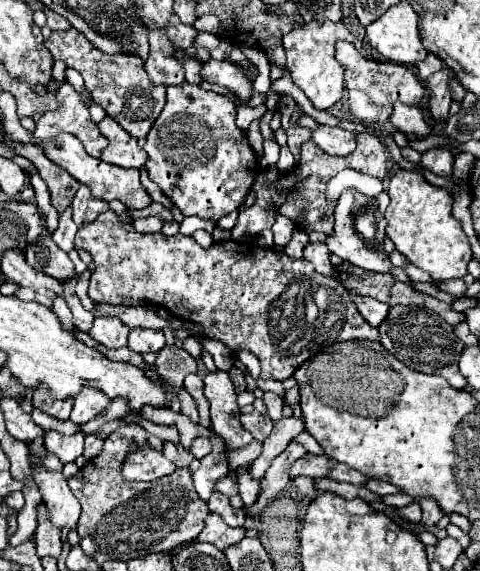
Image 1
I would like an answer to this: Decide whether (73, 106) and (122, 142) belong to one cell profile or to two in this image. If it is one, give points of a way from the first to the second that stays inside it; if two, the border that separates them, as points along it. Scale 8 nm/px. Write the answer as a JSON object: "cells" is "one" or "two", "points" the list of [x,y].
{"cells":"two","points":[[98,124],[101,134],[105,136],[105,138],[107,138],[108,140],[108,146],[102,151],[100,157]]}

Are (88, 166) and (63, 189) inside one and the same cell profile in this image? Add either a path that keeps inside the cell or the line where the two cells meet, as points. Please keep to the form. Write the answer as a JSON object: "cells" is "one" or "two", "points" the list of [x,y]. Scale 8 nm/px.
{"cells":"two","points":[[35,143],[43,149],[43,152],[51,162],[66,170],[82,185]]}

